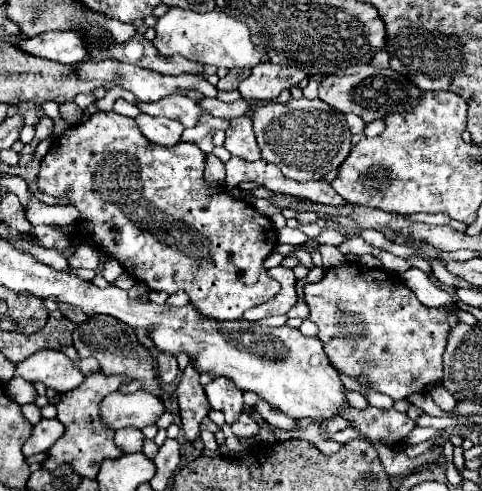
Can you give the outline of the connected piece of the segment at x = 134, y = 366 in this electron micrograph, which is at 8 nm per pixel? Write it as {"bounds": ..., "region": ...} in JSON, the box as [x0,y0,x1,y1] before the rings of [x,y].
{"bounds":[74,316,162,400],"region":[[[92,316],[86,322],[78,324],[74,328],[74,348],[78,350],[78,354],[82,358],[96,358],[100,362],[100,368],[104,370],[104,374],[116,374],[116,376],[126,376],[130,380],[138,380],[142,382],[142,388],[148,390],[150,394],[156,394],[162,400],[162,386],[160,382],[156,382],[156,362],[152,352],[142,346],[134,334],[134,330],[130,326],[124,326],[124,322],[112,318],[112,316]]]}

